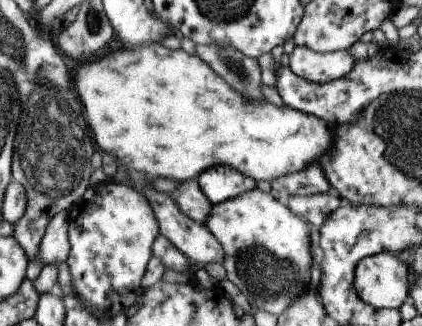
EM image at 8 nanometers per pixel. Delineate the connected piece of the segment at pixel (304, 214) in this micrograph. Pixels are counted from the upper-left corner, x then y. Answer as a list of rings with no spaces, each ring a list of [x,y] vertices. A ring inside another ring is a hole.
[[[334,192],[289,198],[291,212],[313,224],[315,228],[321,228],[329,214],[333,214],[344,203],[345,200]]]

